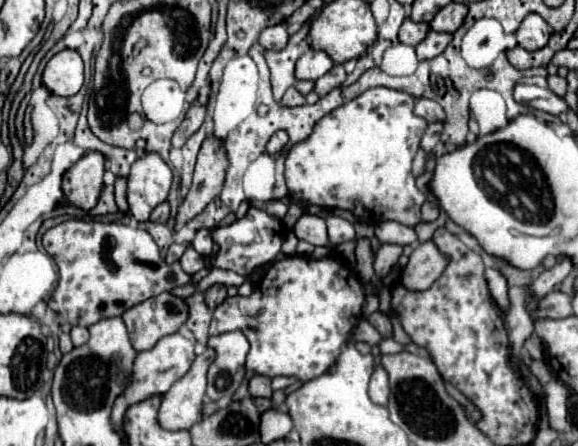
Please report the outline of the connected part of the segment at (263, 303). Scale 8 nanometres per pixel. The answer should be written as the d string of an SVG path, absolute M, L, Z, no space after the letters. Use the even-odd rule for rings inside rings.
M296 254L274 262L272 268L256 282L252 296L226 298L214 310L210 336L240 330L250 342L246 378L232 400L242 400L246 396L248 380L256 374L268 378L294 376L300 382L326 374L336 364L342 342L348 340L352 328L356 326L362 314L362 304L362 284L336 256L314 260L310 256Z

